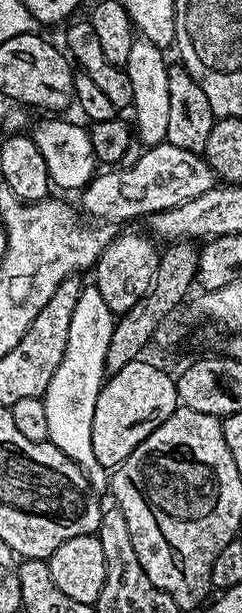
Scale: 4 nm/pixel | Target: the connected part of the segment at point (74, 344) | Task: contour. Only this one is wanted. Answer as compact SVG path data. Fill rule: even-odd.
M95 284L81 287L77 307L70 316L69 339L65 355L54 372L53 379L44 393L46 420L49 422L48 439L59 451L83 468L93 491L107 489L107 469L97 464L93 450L94 409L101 388L106 381L105 360L113 336L116 315L110 312L106 300L99 294Z

